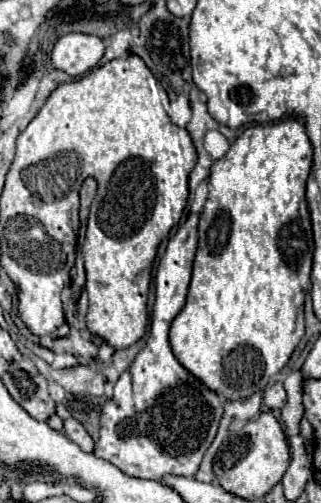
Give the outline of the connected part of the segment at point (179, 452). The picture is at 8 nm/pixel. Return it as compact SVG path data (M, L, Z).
M190 214L176 236L170 238L166 254L156 270L156 302L146 346L114 384L114 396L102 406L100 440L96 442L94 454L128 476L146 480L158 480L164 474L194 476L224 414L220 396L176 360L168 342L170 324L184 308L192 278L194 240L198 238L196 226L198 216Z

